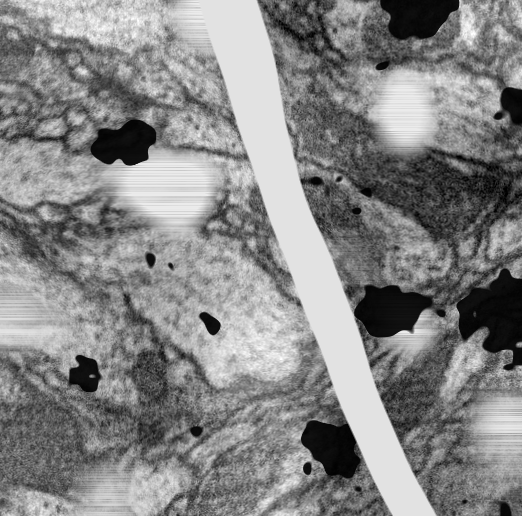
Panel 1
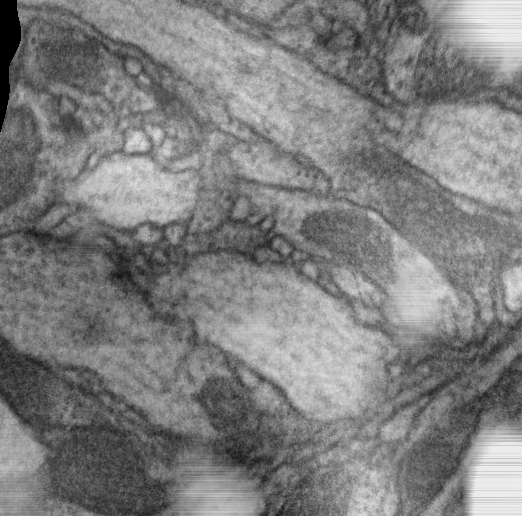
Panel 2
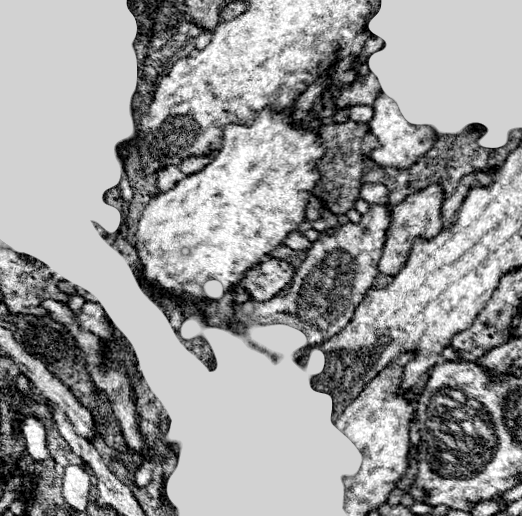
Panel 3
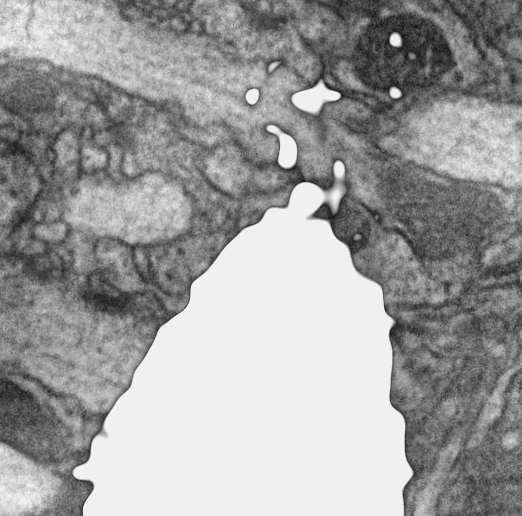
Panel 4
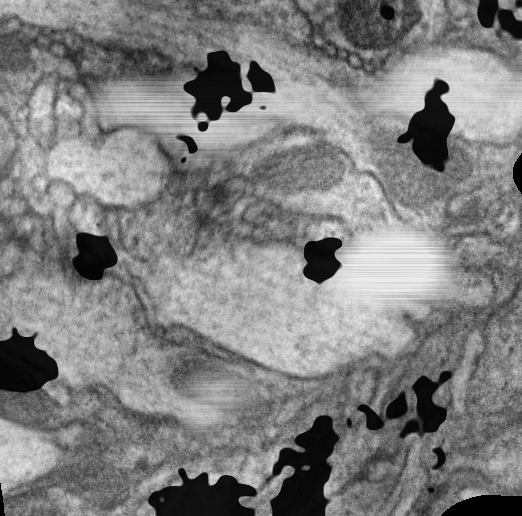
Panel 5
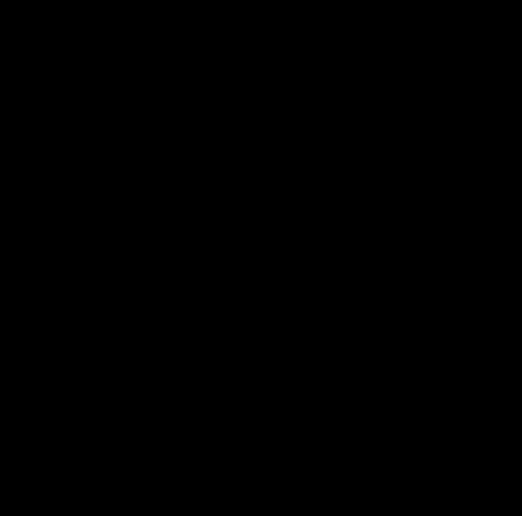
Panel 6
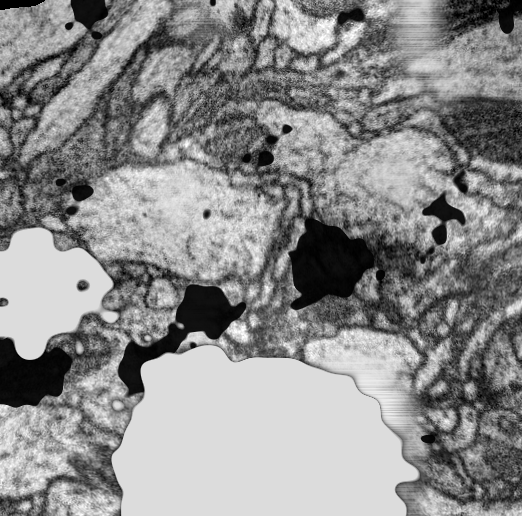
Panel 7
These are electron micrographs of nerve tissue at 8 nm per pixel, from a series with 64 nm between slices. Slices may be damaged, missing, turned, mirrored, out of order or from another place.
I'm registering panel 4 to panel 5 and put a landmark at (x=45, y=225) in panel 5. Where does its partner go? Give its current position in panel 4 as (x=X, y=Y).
(x=65, y=264)

